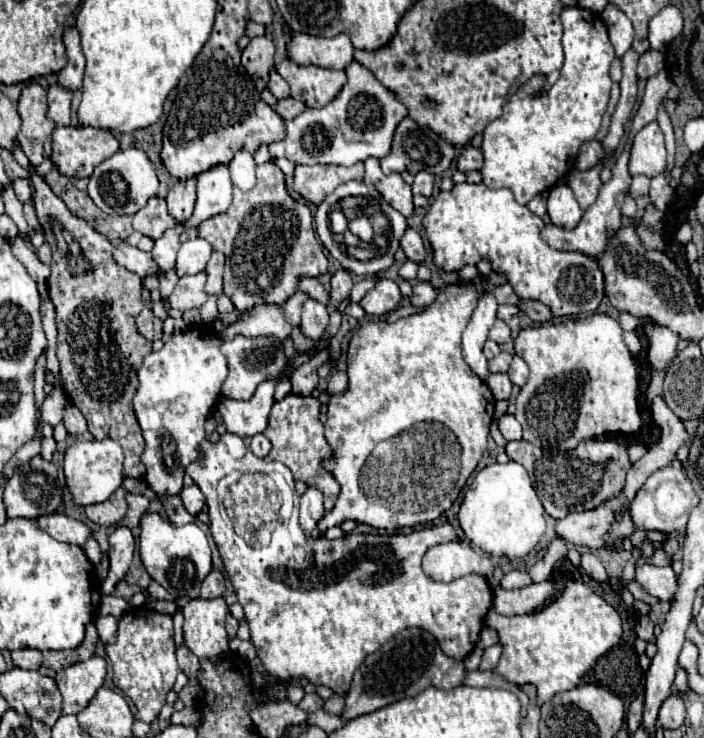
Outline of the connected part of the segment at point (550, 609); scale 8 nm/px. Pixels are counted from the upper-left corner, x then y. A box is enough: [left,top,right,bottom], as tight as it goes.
[486,581,622,705]

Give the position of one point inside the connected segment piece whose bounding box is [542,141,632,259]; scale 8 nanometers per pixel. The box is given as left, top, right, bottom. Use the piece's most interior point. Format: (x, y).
(602, 219)

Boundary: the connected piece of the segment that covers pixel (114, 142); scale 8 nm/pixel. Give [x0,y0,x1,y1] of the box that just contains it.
[52,127,118,177]

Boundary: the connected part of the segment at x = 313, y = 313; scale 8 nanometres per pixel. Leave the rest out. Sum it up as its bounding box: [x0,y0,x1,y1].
[300,299,328,341]

